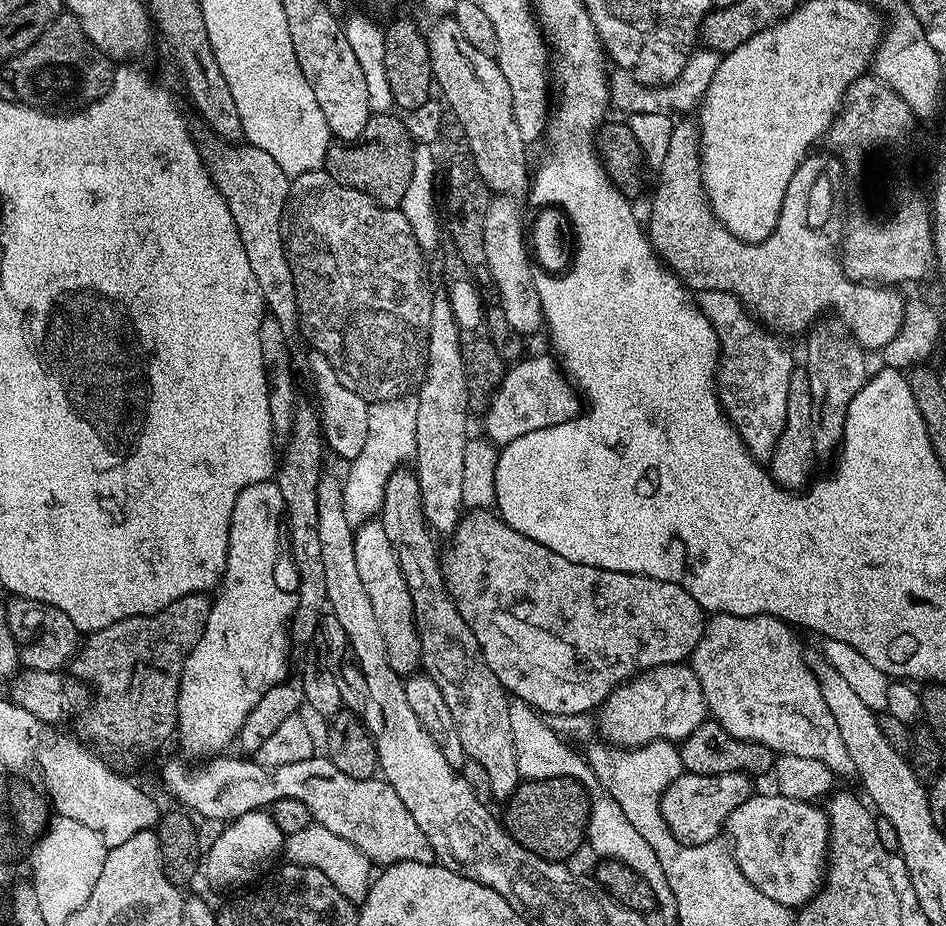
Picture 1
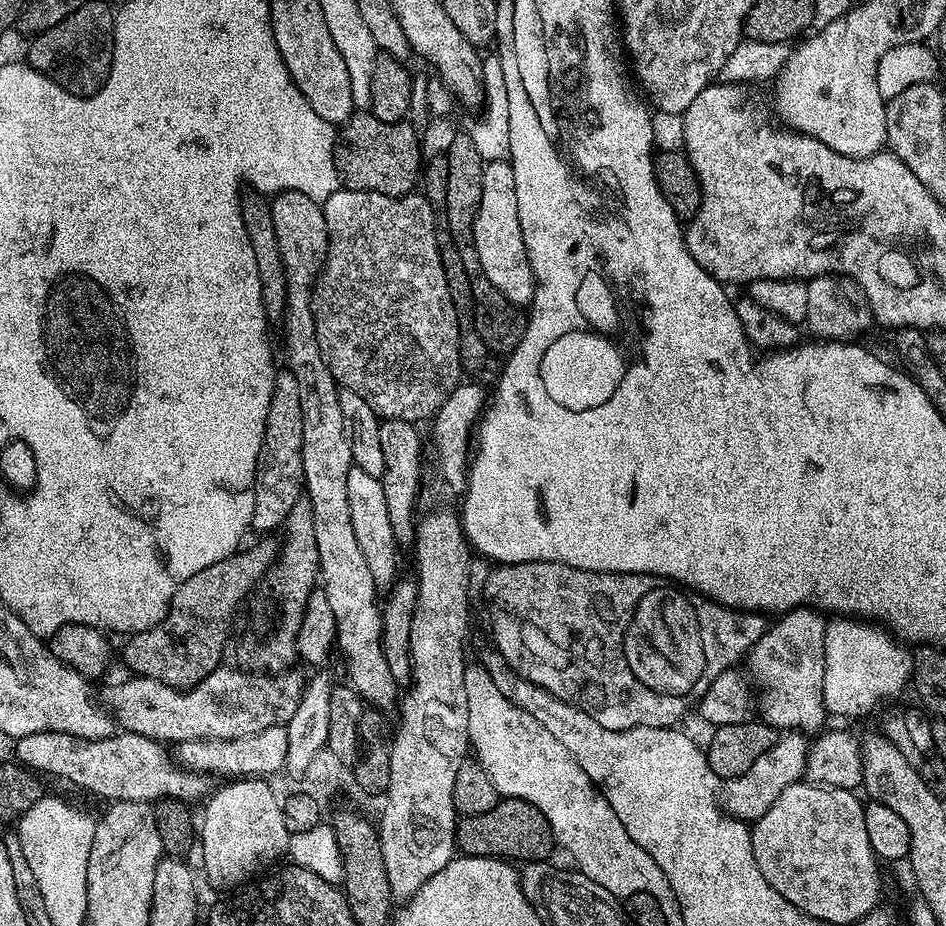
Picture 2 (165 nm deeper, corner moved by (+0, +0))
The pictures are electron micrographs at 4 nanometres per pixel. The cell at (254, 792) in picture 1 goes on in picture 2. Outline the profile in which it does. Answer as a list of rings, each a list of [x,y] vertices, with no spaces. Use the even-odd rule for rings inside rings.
[[[121,731],[101,740],[83,740],[61,732],[35,732],[19,737],[15,744],[15,763],[45,777],[57,776],[60,780],[69,780],[76,787],[101,796],[104,802],[193,802],[203,801],[210,792],[207,775],[181,768],[161,741],[133,732]]]

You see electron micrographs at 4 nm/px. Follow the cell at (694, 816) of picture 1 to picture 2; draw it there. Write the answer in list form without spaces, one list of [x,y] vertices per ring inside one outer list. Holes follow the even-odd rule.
[[[785,731],[777,739],[776,744],[770,746],[770,750],[766,750],[766,754],[761,754],[754,761],[754,766],[750,766],[750,770],[746,770],[746,774],[727,781],[727,815],[729,812],[734,819],[748,820],[747,822],[755,822],[758,818],[762,818],[762,814],[766,814],[766,810],[770,810],[770,806],[774,806],[774,802],[778,802],[778,797],[782,794],[782,790],[786,790],[786,786],[794,786],[805,779],[809,747],[810,740],[805,733]]]

